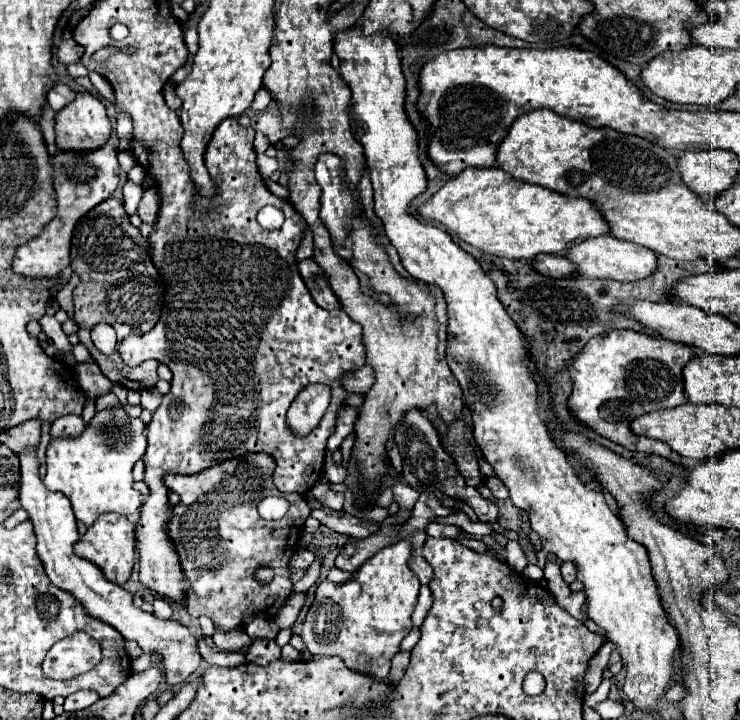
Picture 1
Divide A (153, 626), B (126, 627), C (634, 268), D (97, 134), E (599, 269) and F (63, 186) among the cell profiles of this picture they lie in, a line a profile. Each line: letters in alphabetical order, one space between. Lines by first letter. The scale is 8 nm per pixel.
A B
C E
D
F

